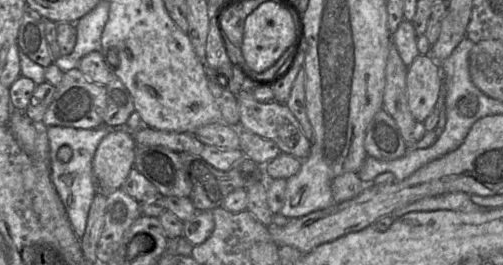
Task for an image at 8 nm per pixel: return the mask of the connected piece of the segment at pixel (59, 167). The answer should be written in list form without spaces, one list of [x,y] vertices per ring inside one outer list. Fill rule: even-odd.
[[[100,126],[93,129],[75,129],[71,127],[47,127],[46,134],[49,142],[49,160],[50,160],[50,178],[58,194],[72,229],[76,236],[81,239],[85,233],[89,210],[98,186],[96,184],[92,161],[96,149],[101,140],[113,131],[126,129],[125,127]],[[61,147],[69,147],[72,151],[71,158],[68,162],[61,162],[57,159],[58,151]]]

